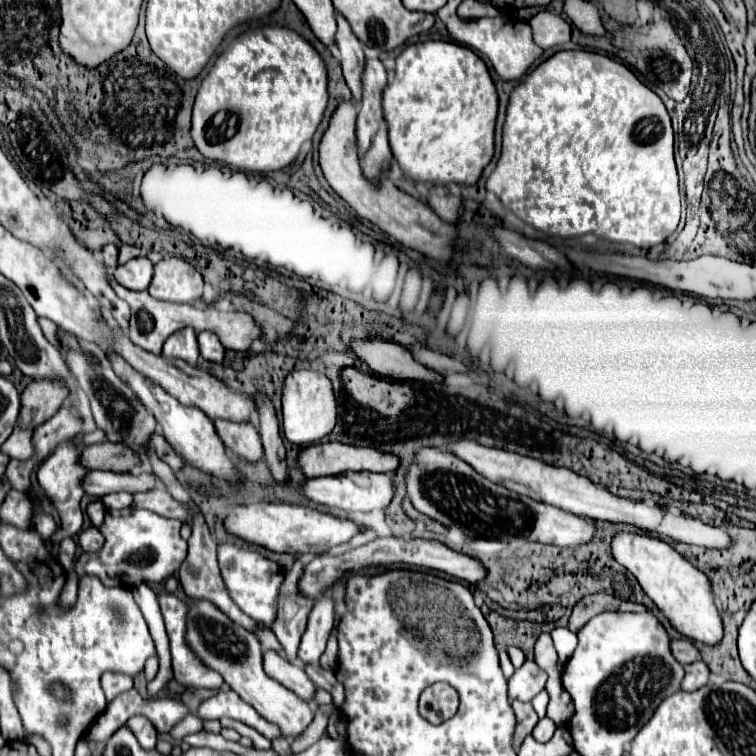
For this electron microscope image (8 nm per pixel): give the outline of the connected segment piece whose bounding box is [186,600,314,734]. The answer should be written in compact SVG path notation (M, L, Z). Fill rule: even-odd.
M196 600L190 604L186 614L186 644L202 660L202 664L216 670L244 702L254 706L262 718L278 724L284 734L302 734L312 722L314 710L310 704L290 692L286 686L266 676L262 668L262 646L258 638L240 624L234 624L216 604L208 600Z

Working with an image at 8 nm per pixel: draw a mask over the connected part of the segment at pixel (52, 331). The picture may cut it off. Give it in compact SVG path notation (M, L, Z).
M38 318L38 324L40 324L44 336L46 336L56 348L60 348L60 344L56 342L56 340L58 340L58 338L56 338L56 324L54 324L52 320L46 320L46 318Z

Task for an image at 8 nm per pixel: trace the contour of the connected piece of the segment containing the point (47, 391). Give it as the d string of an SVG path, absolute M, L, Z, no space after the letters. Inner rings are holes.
M30 382L22 392L22 408L20 408L20 428L34 430L44 424L50 416L58 412L58 408L66 400L66 386L58 382Z

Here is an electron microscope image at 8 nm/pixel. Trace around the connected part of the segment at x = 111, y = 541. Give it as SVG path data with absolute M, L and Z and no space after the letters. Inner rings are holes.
M124 508L124 510L106 510L104 522L98 528L104 534L104 546L98 552L84 552L74 562L74 572L78 578L96 576L102 584L122 584L134 586L140 582L162 582L174 574L182 560L186 558L186 540L180 536L180 520L170 520L158 516L150 510Z

